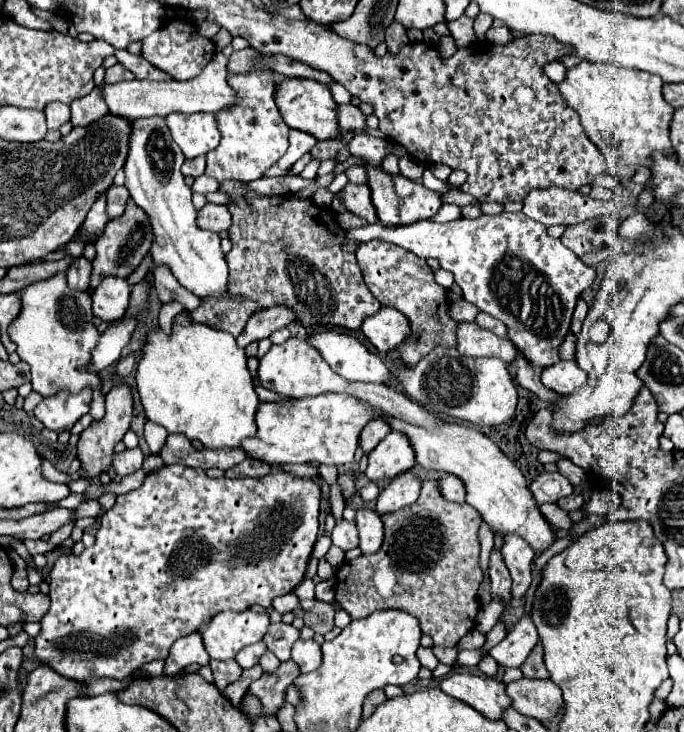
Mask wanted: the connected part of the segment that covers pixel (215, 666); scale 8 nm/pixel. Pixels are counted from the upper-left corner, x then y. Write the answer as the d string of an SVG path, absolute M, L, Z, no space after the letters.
M229 659L229 661L211 661L209 665L213 669L215 685L219 689L225 689L229 683L233 683L235 679L239 679L241 673L243 673L241 665L235 659Z

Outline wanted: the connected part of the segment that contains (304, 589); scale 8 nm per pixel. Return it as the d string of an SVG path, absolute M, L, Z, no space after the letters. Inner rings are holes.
M305 577L305 579L301 581L301 585L295 589L295 595L299 597L300 601L313 599L315 597L315 583L313 583L313 579Z

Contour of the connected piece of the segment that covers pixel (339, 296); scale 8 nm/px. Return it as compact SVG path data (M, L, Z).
M221 181L219 191L229 197L229 211L233 215L233 225L229 229L229 241L231 251L227 253L227 265L229 265L229 291L235 295L247 297L249 303L245 307L237 303L235 299L203 299L203 305L195 311L191 311L191 317L195 323L209 325L219 331L227 331L233 337L239 337L239 333L245 329L247 319L257 309L265 309L277 303L285 303L297 311L297 317L303 327L331 327L339 325L345 329L359 329L363 319L367 315L377 313L381 307L379 301L371 295L367 289L361 269L355 261L355 249L359 247L357 241L347 241L347 229L343 229L335 213L331 209L319 207L313 199L295 197L295 195L281 195L281 197L267 197L261 193L255 193L245 187L243 181Z

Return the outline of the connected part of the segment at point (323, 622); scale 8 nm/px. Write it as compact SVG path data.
M315 603L315 607L311 611L305 613L303 621L307 627L311 627L315 633L321 633L325 635L327 631L333 629L333 615L335 615L335 609L331 603Z

